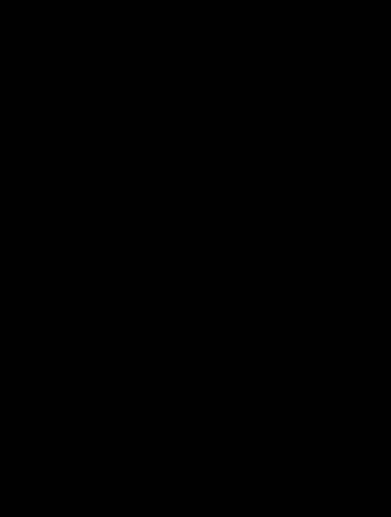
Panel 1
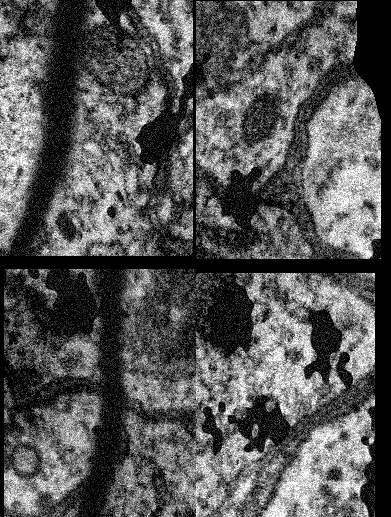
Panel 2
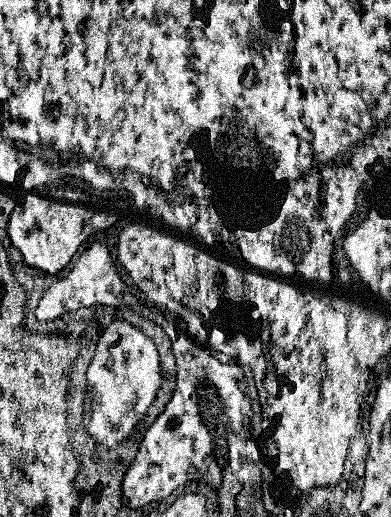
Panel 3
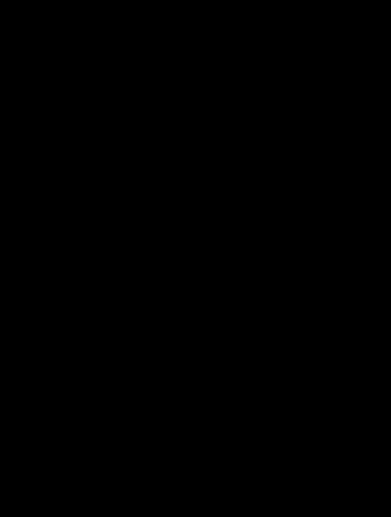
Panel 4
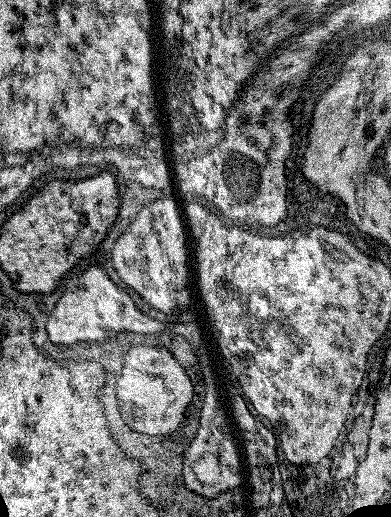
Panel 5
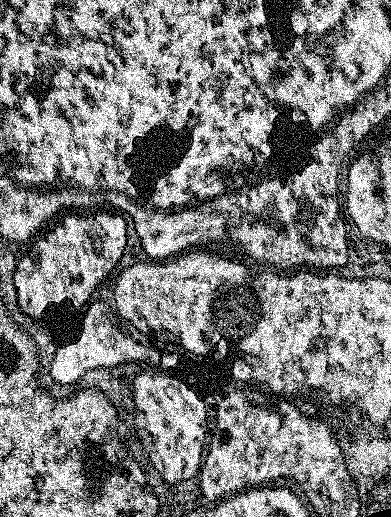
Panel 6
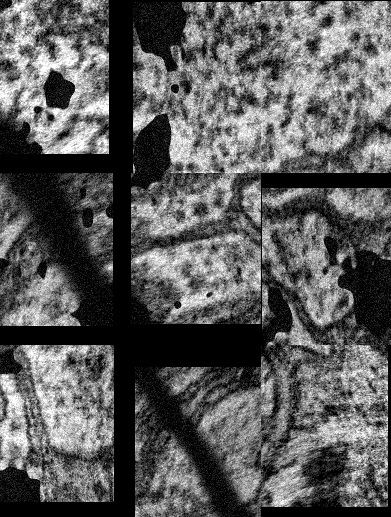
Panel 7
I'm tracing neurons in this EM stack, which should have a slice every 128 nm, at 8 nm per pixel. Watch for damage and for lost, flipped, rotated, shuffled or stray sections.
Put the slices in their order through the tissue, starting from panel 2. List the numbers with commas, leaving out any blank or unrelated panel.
2, 5, 3, 7, 6

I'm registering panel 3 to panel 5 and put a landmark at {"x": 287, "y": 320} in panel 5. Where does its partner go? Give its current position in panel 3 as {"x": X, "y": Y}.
{"x": 313, "y": 342}

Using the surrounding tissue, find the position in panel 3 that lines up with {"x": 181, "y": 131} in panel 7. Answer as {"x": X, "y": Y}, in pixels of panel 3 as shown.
{"x": 197, "y": 122}

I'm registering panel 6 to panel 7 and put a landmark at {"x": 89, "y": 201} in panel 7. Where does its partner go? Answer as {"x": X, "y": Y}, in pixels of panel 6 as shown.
{"x": 240, "y": 170}

